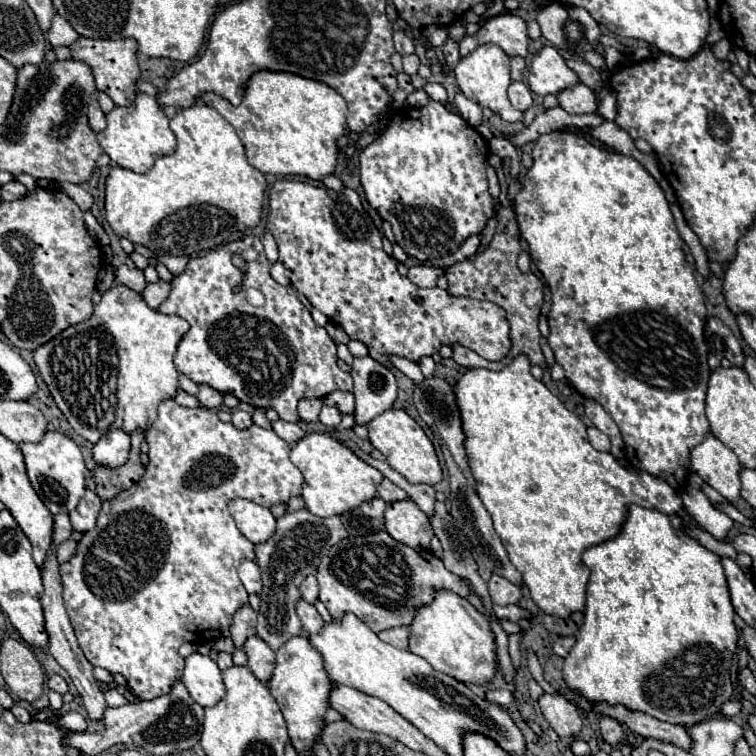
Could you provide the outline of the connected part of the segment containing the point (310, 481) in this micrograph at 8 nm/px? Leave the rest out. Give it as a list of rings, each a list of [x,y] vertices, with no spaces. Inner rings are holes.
[[[310,433],[302,441],[292,447],[290,461],[302,471],[304,487],[302,499],[306,501],[308,511],[318,517],[342,515],[346,511],[356,509],[360,503],[366,503],[378,497],[376,487],[384,479],[384,475],[360,459],[348,445],[326,435],[326,433]]]

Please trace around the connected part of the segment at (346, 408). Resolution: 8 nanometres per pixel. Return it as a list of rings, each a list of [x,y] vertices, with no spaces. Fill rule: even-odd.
[[[334,391],[330,395],[326,395],[322,399],[324,405],[332,405],[336,409],[340,409],[342,413],[352,413],[354,411],[354,395],[346,393],[346,391]]]

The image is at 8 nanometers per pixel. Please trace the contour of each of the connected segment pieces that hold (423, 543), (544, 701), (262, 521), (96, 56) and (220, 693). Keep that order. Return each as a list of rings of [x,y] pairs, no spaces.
[[[412,499],[394,501],[386,509],[386,531],[412,549],[428,549],[434,537],[428,515]]]
[[[544,693],[538,699],[542,715],[546,717],[546,721],[550,723],[550,727],[562,737],[576,737],[582,729],[582,717],[580,711],[574,703],[570,703],[562,693],[550,695]]]
[[[234,499],[228,503],[228,507],[236,521],[236,527],[252,543],[256,543],[256,545],[264,543],[274,535],[276,517],[270,513],[268,507],[256,505],[248,499]]]
[[[80,37],[76,43],[70,45],[72,49],[72,59],[76,61],[84,61],[92,67],[94,79],[96,79],[96,87],[104,93],[108,93],[116,105],[120,107],[128,107],[132,105],[134,97],[136,97],[136,81],[140,77],[140,67],[138,67],[138,43],[134,39],[86,39]]]
[[[194,653],[186,657],[186,667],[182,681],[190,693],[190,697],[202,705],[202,707],[212,707],[216,705],[224,695],[224,683],[222,683],[222,673],[208,655]]]

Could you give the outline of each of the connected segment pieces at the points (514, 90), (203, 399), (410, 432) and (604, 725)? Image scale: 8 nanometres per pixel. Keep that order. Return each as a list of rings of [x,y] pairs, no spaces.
[[[512,83],[510,89],[508,89],[508,95],[510,95],[510,103],[514,109],[518,111],[526,111],[528,107],[532,107],[532,91],[526,83]]]
[[[200,385],[200,393],[196,395],[200,399],[200,405],[206,409],[220,409],[222,403],[222,393],[218,393],[216,389],[208,387],[208,385]]]
[[[388,409],[388,411],[380,413],[374,421],[370,421],[368,435],[370,435],[372,447],[382,451],[386,455],[388,465],[394,471],[398,471],[402,477],[406,477],[410,483],[436,485],[442,479],[442,469],[440,469],[432,441],[408,413],[404,413],[400,409]]]
[[[602,717],[600,721],[600,731],[602,731],[602,737],[606,743],[610,743],[612,747],[620,745],[624,741],[624,731],[620,727],[620,723],[612,717]]]

